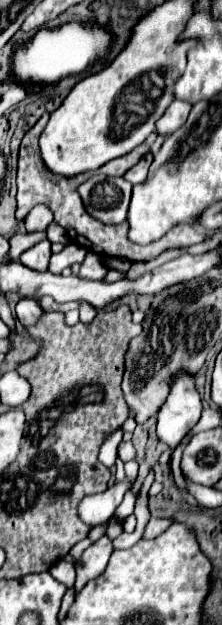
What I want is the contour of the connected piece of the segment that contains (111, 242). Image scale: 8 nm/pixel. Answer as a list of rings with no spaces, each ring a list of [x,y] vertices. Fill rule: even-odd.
[[[44,113],[38,123],[24,135],[22,145],[20,145],[20,159],[18,159],[18,209],[16,209],[16,219],[24,219],[28,215],[28,211],[38,205],[44,203],[52,209],[54,213],[54,221],[66,229],[68,239],[72,243],[78,243],[82,247],[86,247],[88,251],[94,251],[98,255],[108,255],[108,257],[120,257],[120,259],[130,259],[130,261],[148,261],[156,255],[160,255],[164,249],[172,249],[172,247],[186,247],[186,245],[194,245],[194,243],[202,243],[206,239],[206,235],[196,229],[196,227],[174,227],[172,231],[168,231],[162,239],[142,247],[142,245],[134,245],[128,239],[128,223],[122,225],[104,225],[100,221],[96,221],[94,217],[90,217],[82,205],[82,199],[78,195],[78,185],[82,183],[84,177],[88,175],[76,175],[76,177],[64,177],[64,175],[52,175],[52,171],[42,165],[42,157],[40,157],[40,133],[46,127],[50,119],[50,113]]]

